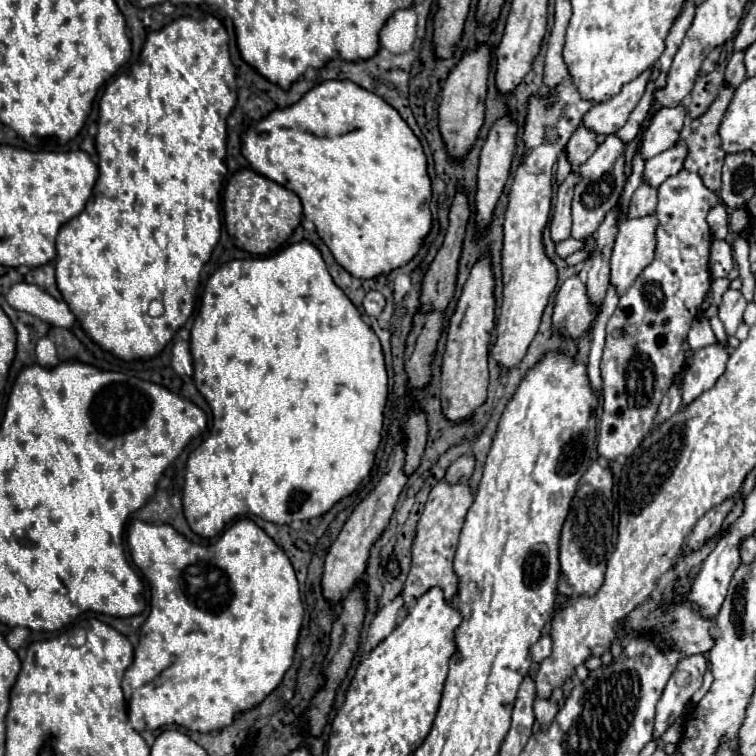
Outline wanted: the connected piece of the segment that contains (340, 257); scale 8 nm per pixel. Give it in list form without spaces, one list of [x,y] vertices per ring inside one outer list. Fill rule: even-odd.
[[[323,81],[295,105],[253,121],[241,137],[241,153],[253,171],[299,195],[303,217],[315,223],[335,261],[353,277],[371,279],[405,265],[431,231],[431,179],[419,139],[389,103],[353,81]]]

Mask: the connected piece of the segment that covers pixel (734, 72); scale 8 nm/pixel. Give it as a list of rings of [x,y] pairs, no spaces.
[[[743,51],[733,53],[733,57],[729,59],[727,69],[725,69],[725,85],[737,89],[745,77],[747,75],[745,75],[745,67],[743,67]]]

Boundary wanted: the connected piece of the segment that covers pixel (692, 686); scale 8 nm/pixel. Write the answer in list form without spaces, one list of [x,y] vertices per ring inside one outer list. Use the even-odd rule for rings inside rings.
[[[691,655],[687,659],[679,659],[673,675],[667,681],[667,687],[657,703],[655,717],[655,733],[659,739],[663,731],[683,713],[683,707],[691,701],[691,695],[701,687],[703,673],[707,671],[707,661],[703,655]]]

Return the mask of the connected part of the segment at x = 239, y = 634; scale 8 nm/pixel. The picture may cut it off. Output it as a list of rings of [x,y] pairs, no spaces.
[[[133,519],[129,525],[129,531],[127,531],[127,547],[129,547],[133,563],[139,567],[139,571],[143,573],[143,577],[149,581],[149,587],[151,587],[151,611],[149,611],[149,617],[145,619],[145,623],[141,625],[139,645],[135,649],[133,663],[127,667],[123,681],[121,681],[131,727],[135,731],[145,731],[145,729],[155,731],[163,725],[179,725],[179,727],[185,727],[191,731],[201,731],[201,733],[221,731],[223,727],[227,727],[235,719],[237,713],[261,703],[281,683],[285,671],[293,663],[295,645],[299,639],[301,623],[303,623],[303,603],[301,603],[299,583],[295,579],[295,571],[291,567],[291,561],[287,559],[285,551],[251,519],[235,521],[231,527],[227,527],[221,533],[221,537],[215,543],[209,543],[209,545],[199,545],[199,543],[187,541],[171,525],[165,525],[165,523],[153,525],[153,523]]]

